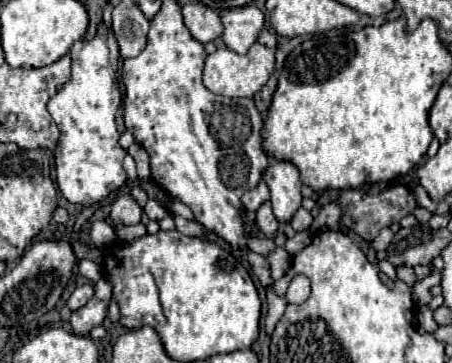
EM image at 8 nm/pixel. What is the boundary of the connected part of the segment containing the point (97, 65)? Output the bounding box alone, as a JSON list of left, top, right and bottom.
[48,22,126,204]

